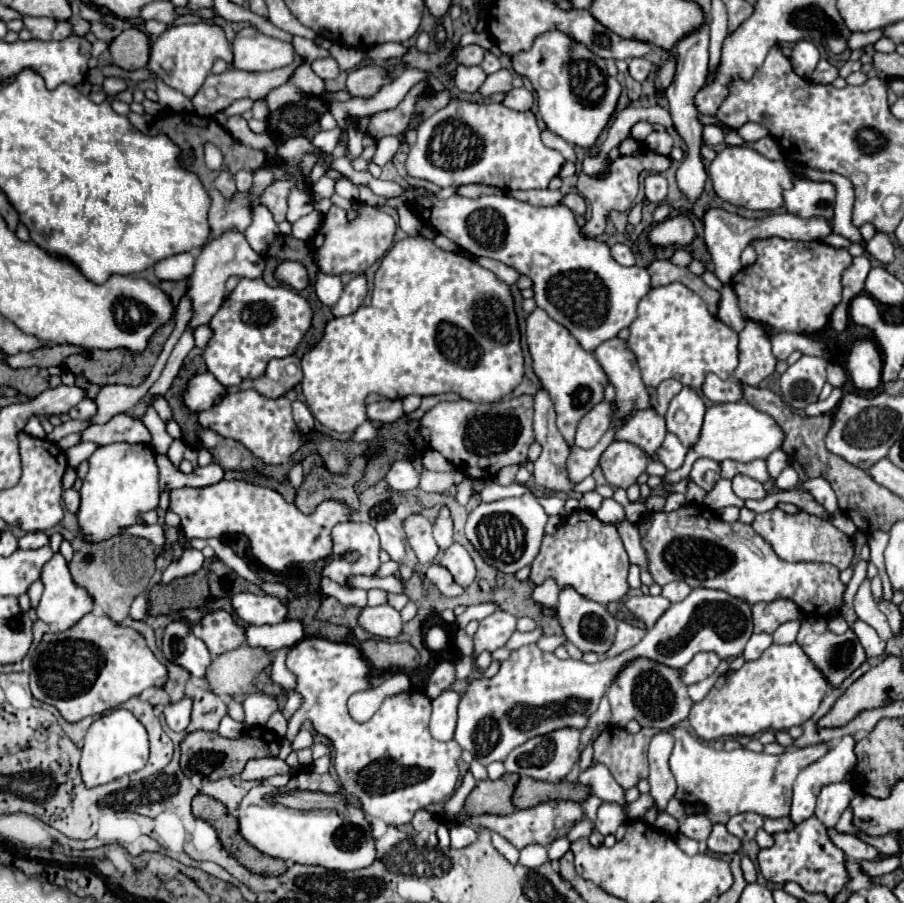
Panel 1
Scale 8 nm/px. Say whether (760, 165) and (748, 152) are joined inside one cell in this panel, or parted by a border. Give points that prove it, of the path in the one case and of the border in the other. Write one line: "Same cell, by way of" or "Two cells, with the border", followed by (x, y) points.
Same cell, by way of (752, 161)

